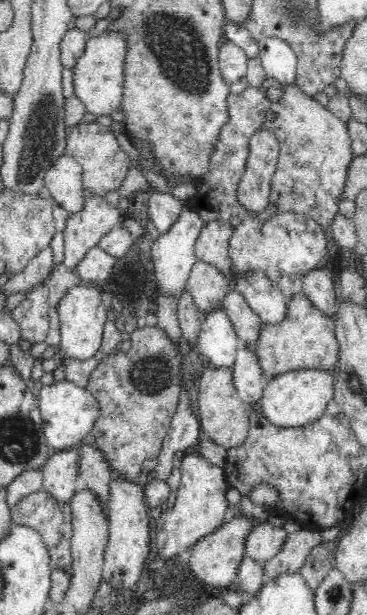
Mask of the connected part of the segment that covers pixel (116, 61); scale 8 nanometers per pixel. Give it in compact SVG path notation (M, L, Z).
M104 32L88 37L84 54L73 66L73 94L87 112L101 116L117 113L123 83L123 58L126 56L126 40L117 32Z

